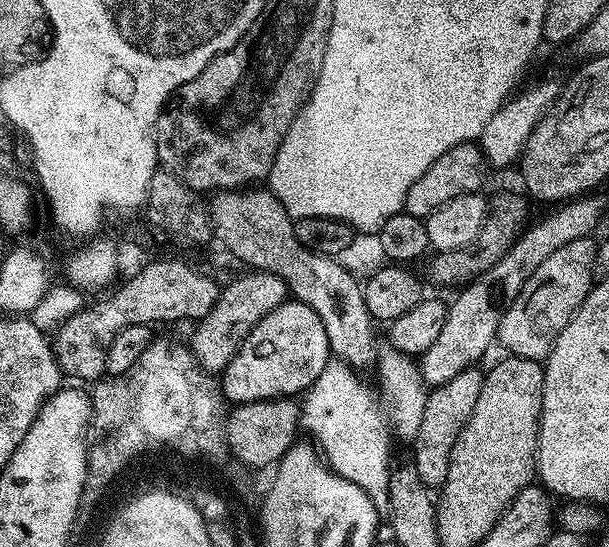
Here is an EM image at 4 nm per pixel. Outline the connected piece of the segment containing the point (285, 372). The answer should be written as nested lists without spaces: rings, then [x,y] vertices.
[[[286,301],[271,309],[271,313],[251,329],[235,357],[225,366],[219,382],[224,398],[233,405],[297,397],[308,391],[330,361],[327,329],[323,329],[323,321],[319,321],[315,309]]]

